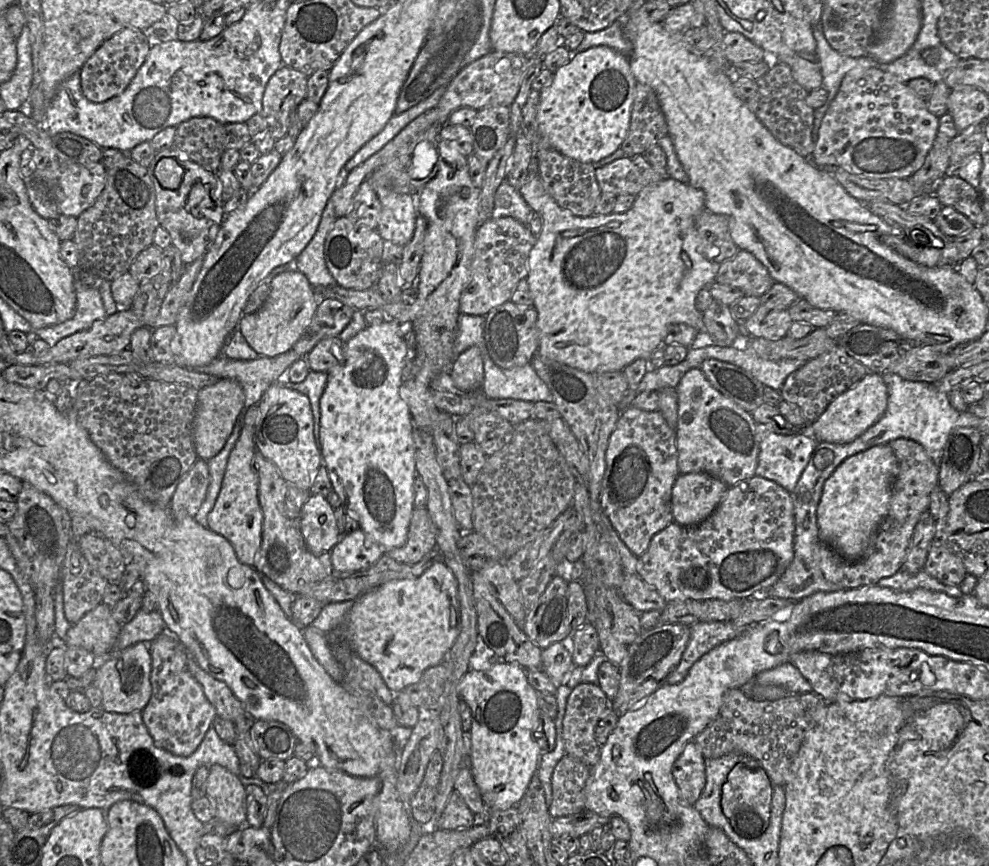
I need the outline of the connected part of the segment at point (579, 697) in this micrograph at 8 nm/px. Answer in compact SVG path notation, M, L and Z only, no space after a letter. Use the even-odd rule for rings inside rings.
M581 683L575 686L566 702L563 718L562 736L567 756L578 758L591 769L600 759L601 747L595 739L595 730L599 720L610 709L609 699L597 684Z

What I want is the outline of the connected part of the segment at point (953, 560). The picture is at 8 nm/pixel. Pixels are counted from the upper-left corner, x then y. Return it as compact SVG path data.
M932 542L923 570L944 584L956 586L967 574L959 557L938 542Z

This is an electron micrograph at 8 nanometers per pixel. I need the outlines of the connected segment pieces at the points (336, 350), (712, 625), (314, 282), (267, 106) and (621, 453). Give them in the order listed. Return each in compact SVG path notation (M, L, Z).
M339 336L322 339L314 349L306 355L312 371L328 372L346 359L346 343Z
M731 621L696 622L690 625L690 638L685 651L665 683L675 685L682 682L690 668L704 654L721 643L740 636L747 628L737 626Z
M331 197L313 238L293 263L294 269L304 274L314 289L323 289L337 284L327 268L324 256L324 243L336 219Z
M282 65L269 79L263 96L261 115L275 140L287 135L290 114L307 98L308 76Z
M630 406L622 410L606 451L606 469L602 479L600 503L605 515L628 549L637 557L644 554L655 534L673 523L672 488L678 476L676 430L657 411Z

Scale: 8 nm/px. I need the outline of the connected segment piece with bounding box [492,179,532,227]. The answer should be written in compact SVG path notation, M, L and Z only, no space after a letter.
M505 179L495 193L492 218L512 217L529 227L531 214L532 210L519 191Z

